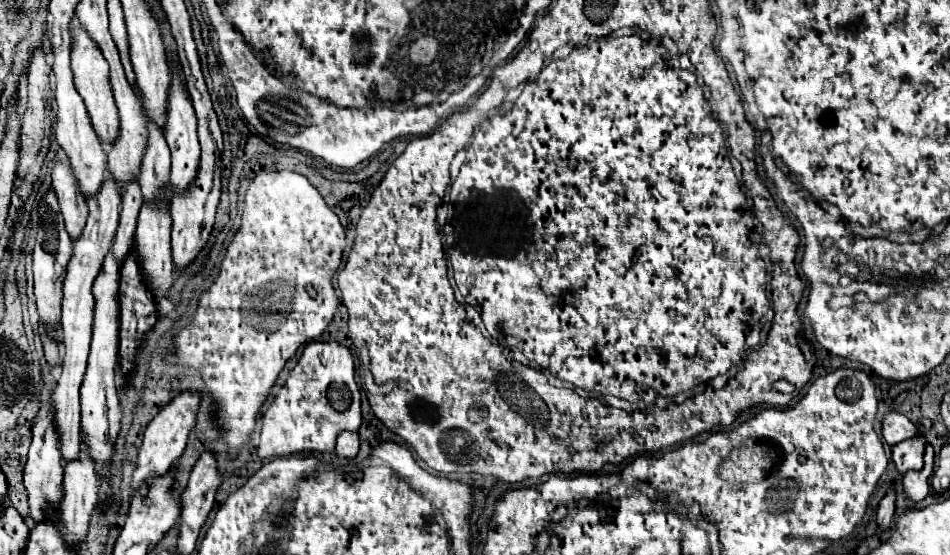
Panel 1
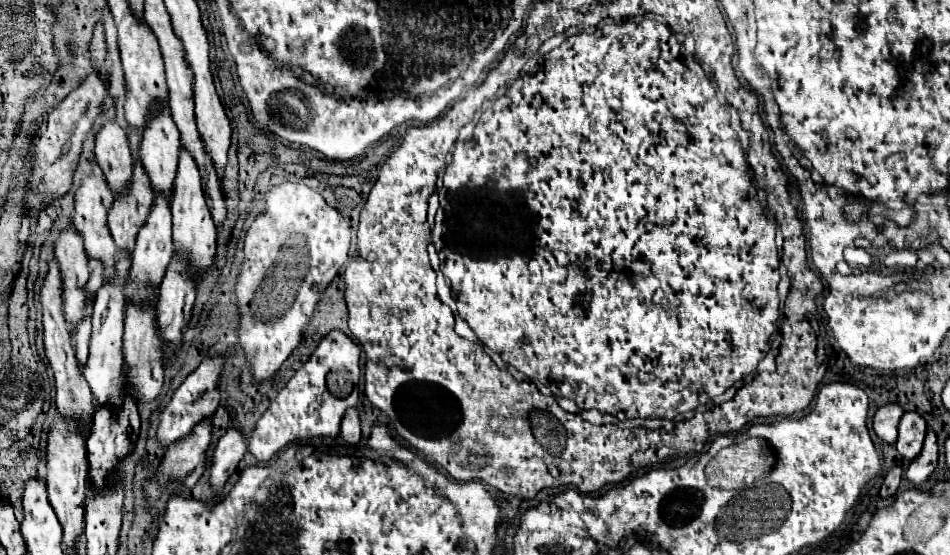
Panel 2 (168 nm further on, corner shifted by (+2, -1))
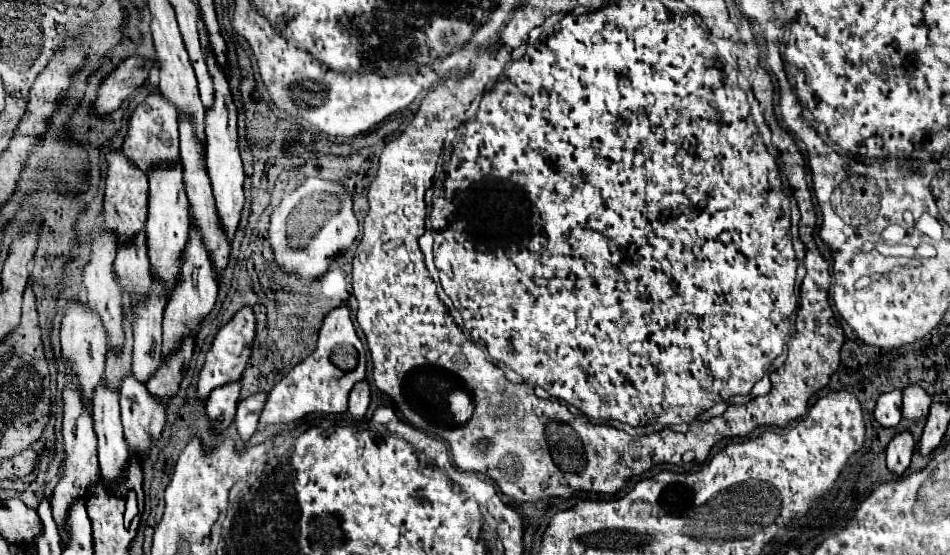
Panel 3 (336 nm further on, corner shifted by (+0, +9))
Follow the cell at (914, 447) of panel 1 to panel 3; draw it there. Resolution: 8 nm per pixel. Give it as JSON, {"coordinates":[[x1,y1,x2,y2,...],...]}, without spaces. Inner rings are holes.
{"coordinates":[[918,384,906,386,902,390,904,394,904,406,902,406,902,414,906,420,924,420,928,416,930,410,930,396,924,388,920,388]]}

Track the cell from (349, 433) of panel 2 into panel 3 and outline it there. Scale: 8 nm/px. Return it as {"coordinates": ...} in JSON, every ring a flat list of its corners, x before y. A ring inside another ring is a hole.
{"coordinates":[[364,378,362,382,358,382,358,384,352,388,352,392,350,392,350,408,348,408,348,410,352,412,352,416,362,418,362,416,366,414,368,404,370,404,370,384,368,384,368,380]]}

